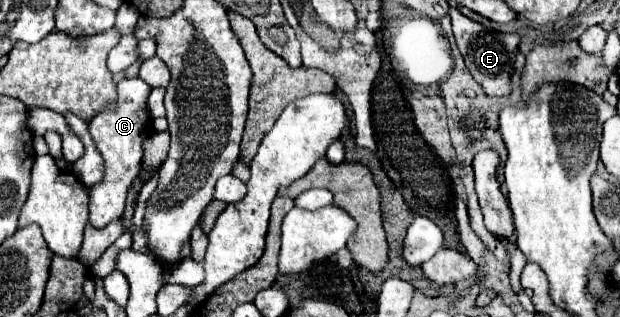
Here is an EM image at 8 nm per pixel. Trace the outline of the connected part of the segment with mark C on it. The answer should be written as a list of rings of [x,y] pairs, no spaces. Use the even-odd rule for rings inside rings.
[[[124,78],[116,84],[116,102],[110,104],[108,110],[98,112],[90,122],[90,136],[96,144],[96,150],[104,158],[104,176],[98,184],[88,186],[90,188],[90,224],[94,228],[104,228],[110,222],[122,218],[126,196],[130,186],[134,184],[136,176],[140,174],[144,150],[142,144],[152,136],[152,116],[148,112],[148,96],[150,86],[140,78]]]

